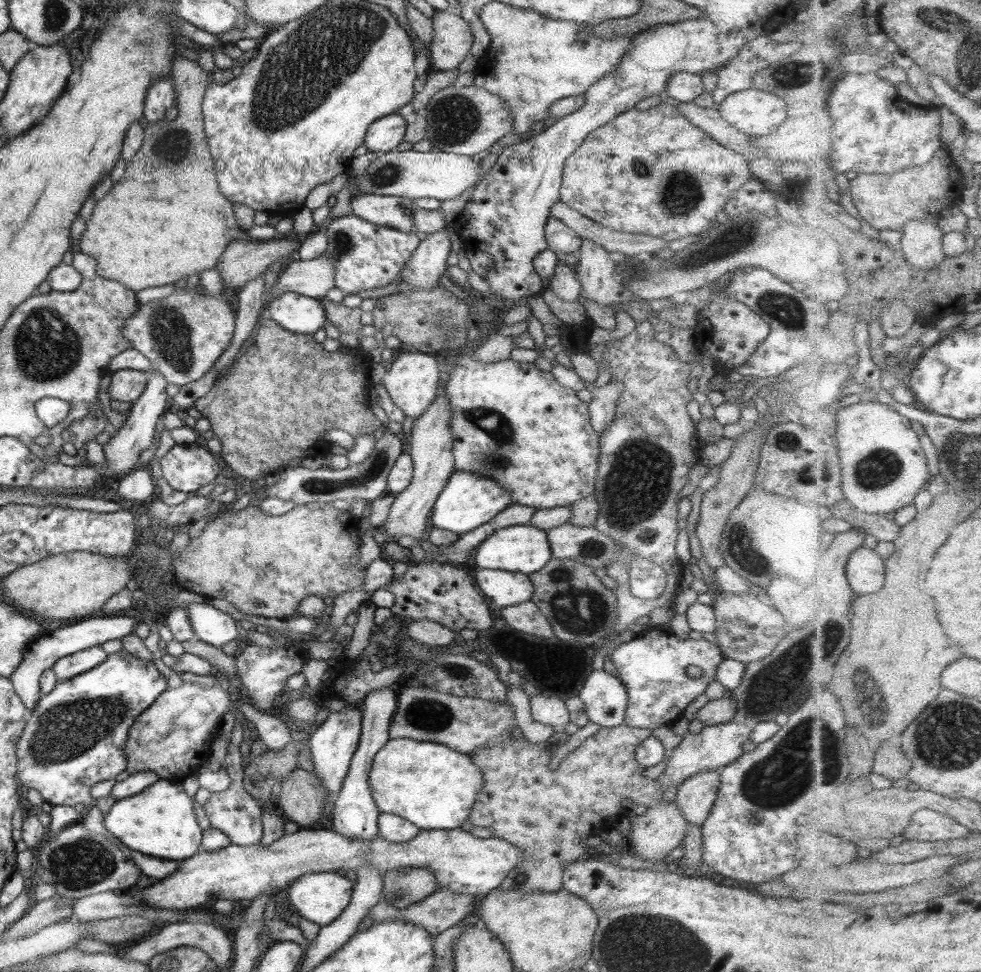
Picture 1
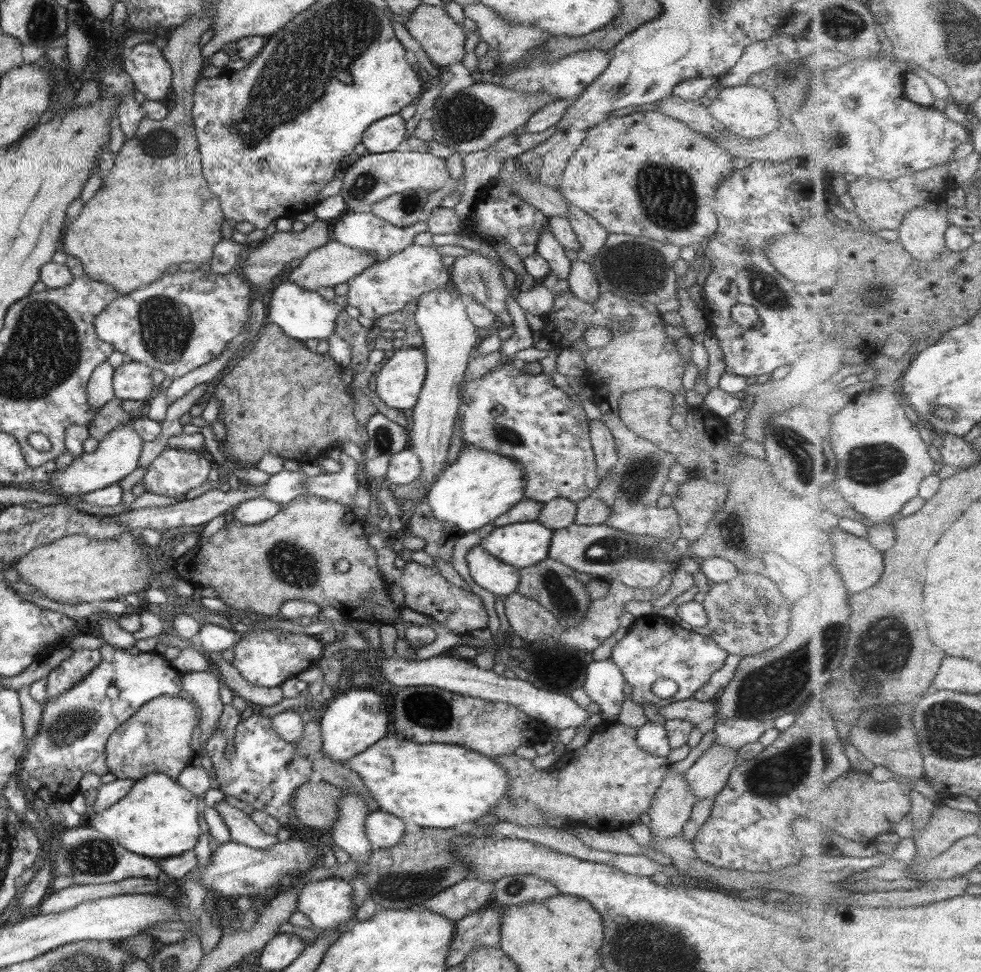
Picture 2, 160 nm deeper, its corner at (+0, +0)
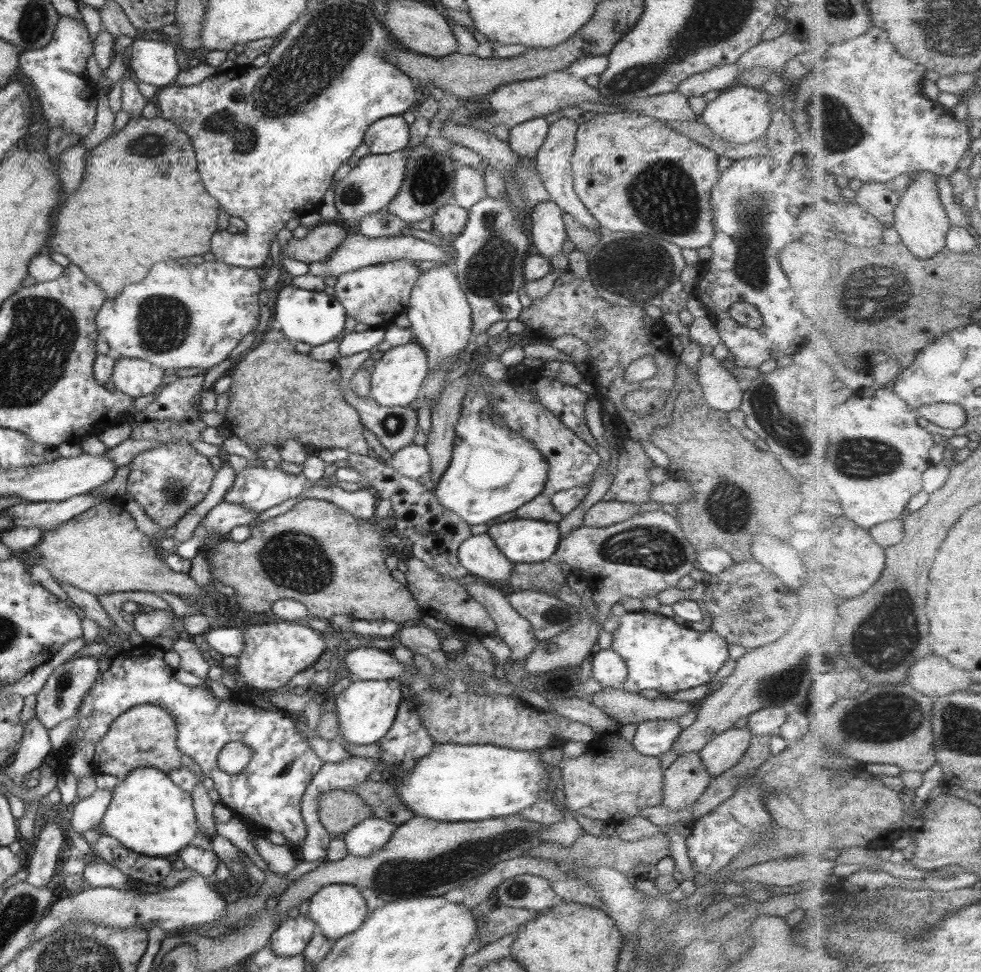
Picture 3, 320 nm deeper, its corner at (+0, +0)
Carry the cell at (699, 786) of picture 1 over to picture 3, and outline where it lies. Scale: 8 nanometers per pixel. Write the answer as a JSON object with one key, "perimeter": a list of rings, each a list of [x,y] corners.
{"perimeter":[[[731,726],[715,735],[701,750],[696,751],[710,778],[715,778],[735,765],[749,746],[751,737],[749,728]]]}

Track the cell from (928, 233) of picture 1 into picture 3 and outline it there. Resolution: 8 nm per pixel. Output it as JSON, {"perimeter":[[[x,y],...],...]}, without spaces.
{"perimeter":[[[929,171],[917,173],[895,209],[894,228],[901,236],[901,242],[906,244],[916,257],[930,259],[947,247],[947,233],[951,227],[946,206],[940,197],[938,175]]]}

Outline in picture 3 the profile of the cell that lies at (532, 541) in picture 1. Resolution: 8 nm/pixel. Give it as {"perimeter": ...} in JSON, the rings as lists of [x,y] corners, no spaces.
{"perimeter":[[[526,518],[488,523],[486,533],[495,548],[513,564],[548,560],[561,537],[556,523]]]}

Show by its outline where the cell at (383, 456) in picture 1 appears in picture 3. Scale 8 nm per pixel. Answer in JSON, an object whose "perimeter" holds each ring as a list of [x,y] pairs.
{"perimeter":[[[350,387],[343,394],[345,402],[353,408],[365,427],[390,454],[411,445],[417,427],[416,410],[409,406],[381,406],[370,397],[357,396]]]}

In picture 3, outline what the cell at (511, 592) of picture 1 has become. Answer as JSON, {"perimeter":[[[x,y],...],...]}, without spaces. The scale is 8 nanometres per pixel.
{"perimeter":[[[481,533],[476,535],[469,535],[457,550],[458,562],[466,568],[469,574],[473,576],[483,578],[484,582],[504,584],[509,576],[509,571],[511,570],[511,562],[495,548],[493,540],[489,538],[487,533]]]}

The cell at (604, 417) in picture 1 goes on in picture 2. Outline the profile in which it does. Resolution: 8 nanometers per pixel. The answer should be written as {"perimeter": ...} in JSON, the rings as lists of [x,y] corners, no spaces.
{"perimeter":[[[599,418],[598,421],[589,421],[588,436],[590,446],[594,453],[596,465],[597,484],[605,479],[615,463],[617,463],[617,454],[615,452],[614,440],[609,430]]]}

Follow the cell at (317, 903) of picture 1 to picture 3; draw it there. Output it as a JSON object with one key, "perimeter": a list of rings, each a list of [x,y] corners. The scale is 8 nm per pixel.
{"perimeter":[[[350,884],[323,886],[303,911],[331,942],[359,929],[369,914],[359,888]]]}

